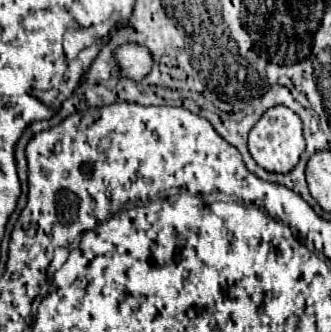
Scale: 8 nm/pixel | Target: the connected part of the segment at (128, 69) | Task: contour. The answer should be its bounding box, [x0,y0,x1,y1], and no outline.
[117,44,153,82]

